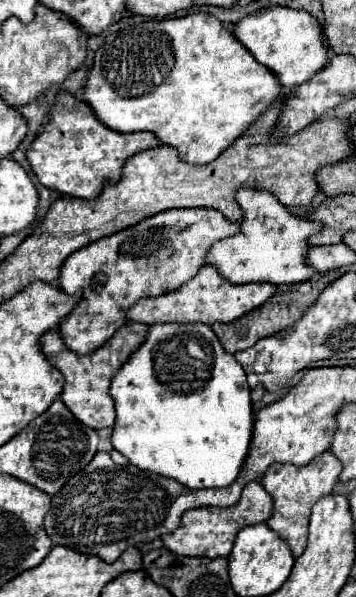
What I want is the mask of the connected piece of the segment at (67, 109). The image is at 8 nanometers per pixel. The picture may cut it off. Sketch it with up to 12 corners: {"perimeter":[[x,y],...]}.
{"perimeter":[[60,93],[26,157],[42,185],[94,199],[160,147]]}

